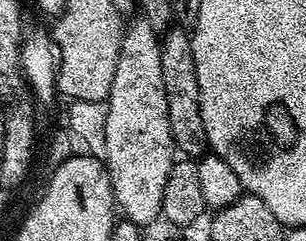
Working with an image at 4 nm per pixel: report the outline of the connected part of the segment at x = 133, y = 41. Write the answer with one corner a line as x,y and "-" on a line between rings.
144,17
131,18
122,32
122,48
120,61
116,61
116,77
112,77
110,95
104,100
104,162
106,170
110,172
114,202
117,210
125,218
139,225
159,222
164,201
164,185
168,185
168,173
172,173
176,162
172,129
168,129
168,97
164,93
164,69
160,69
161,56
159,32
154,31

